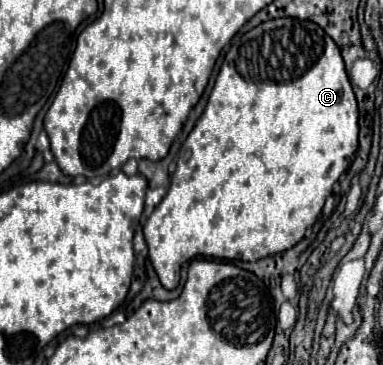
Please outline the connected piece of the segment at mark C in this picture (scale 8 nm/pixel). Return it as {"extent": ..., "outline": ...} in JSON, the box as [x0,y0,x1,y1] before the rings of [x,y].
{"extent":[144,18,358,290],"outline":[[[278,18],[262,22],[260,26],[252,28],[250,32],[242,34],[238,40],[232,42],[230,50],[226,52],[226,58],[222,62],[222,68],[218,72],[214,90],[208,98],[208,106],[200,120],[196,122],[194,130],[182,144],[176,172],[172,174],[168,194],[164,200],[156,206],[148,222],[144,224],[144,238],[148,244],[148,256],[150,262],[160,278],[160,284],[166,290],[174,290],[178,286],[178,274],[184,262],[190,262],[194,258],[220,258],[220,260],[246,260],[256,262],[266,256],[286,252],[292,246],[296,246],[302,238],[308,226],[312,226],[322,212],[322,206],[326,198],[332,194],[332,186],[338,182],[338,178],[348,170],[348,166],[354,160],[354,154],[358,150],[358,106],[352,92],[352,84],[348,80],[344,60],[340,56],[338,46],[334,40],[314,22],[308,20],[296,20],[296,18]]]}

